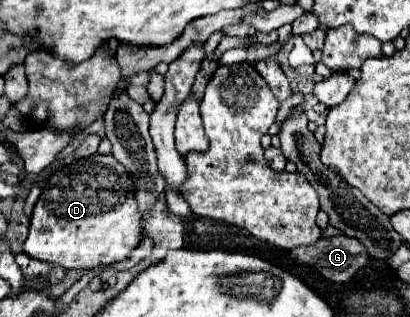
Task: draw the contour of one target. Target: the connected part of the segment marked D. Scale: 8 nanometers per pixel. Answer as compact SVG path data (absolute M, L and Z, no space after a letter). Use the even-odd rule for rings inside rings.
M98 152L58 168L42 184L42 194L30 216L30 234L28 234L28 240L24 242L24 252L36 260L60 264L66 270L94 268L98 264L116 264L126 260L142 242L142 228L140 228L142 214L138 210L134 190L102 188L104 178L132 178L132 176L128 176L124 166L120 166L120 162L112 154L98 154Z

